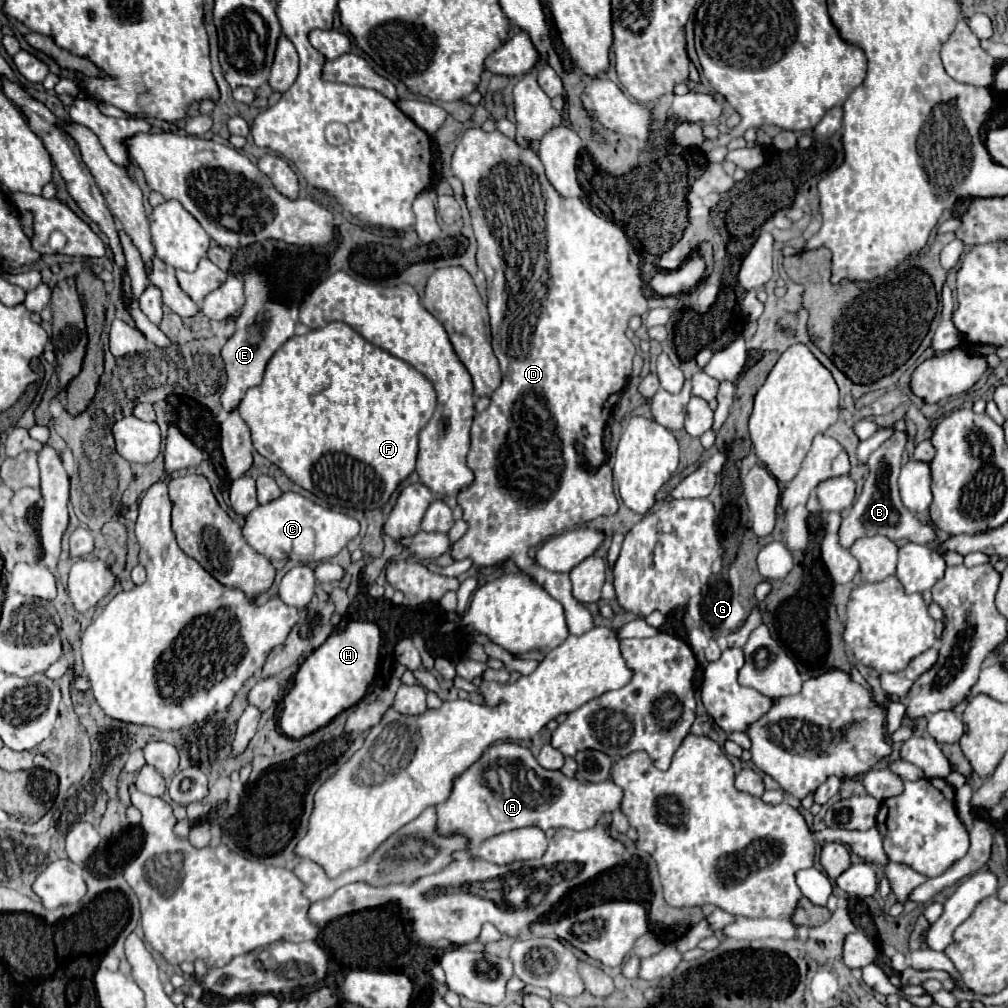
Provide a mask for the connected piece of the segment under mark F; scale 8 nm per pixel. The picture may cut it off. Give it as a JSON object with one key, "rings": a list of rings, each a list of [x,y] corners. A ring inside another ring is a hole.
{"rings":[[[330,322],[328,326],[320,328],[320,330],[310,330],[304,336],[294,336],[290,338],[268,362],[266,372],[264,372],[264,380],[260,386],[250,388],[246,392],[246,396],[242,398],[242,404],[238,406],[242,420],[248,424],[250,434],[252,434],[252,444],[256,448],[256,452],[260,456],[264,456],[266,460],[270,460],[272,464],[276,464],[280,470],[286,472],[286,476],[296,482],[298,486],[302,486],[304,490],[316,494],[320,500],[332,504],[332,506],[342,506],[342,508],[360,508],[360,498],[362,498],[362,510],[366,508],[382,508],[388,498],[392,496],[392,492],[398,488],[398,484],[402,480],[408,478],[408,474],[414,470],[416,464],[416,452],[418,452],[418,432],[424,428],[424,424],[430,420],[432,412],[436,408],[436,392],[432,388],[432,384],[408,362],[392,356],[390,352],[370,344],[368,340],[364,340],[356,330],[352,330],[348,324],[344,322]]]}

